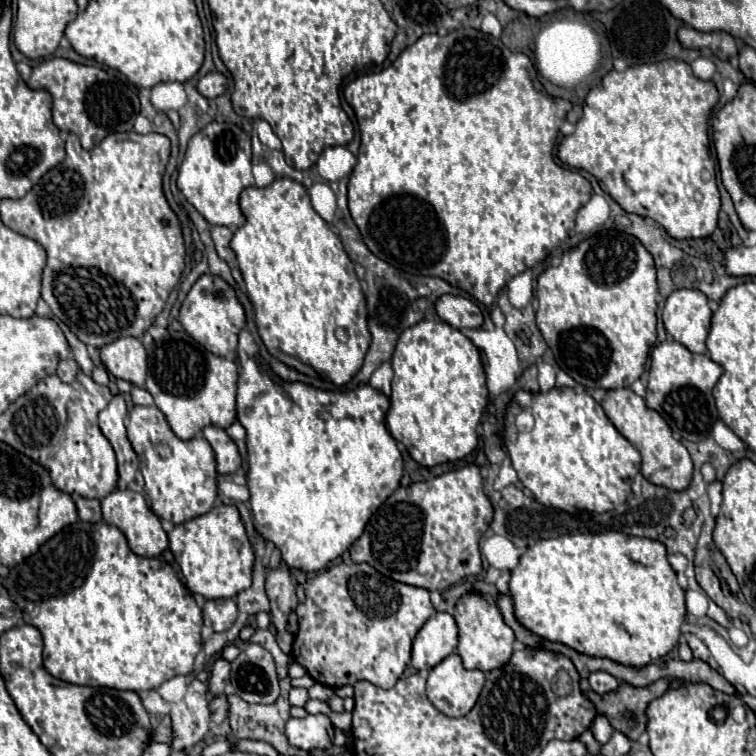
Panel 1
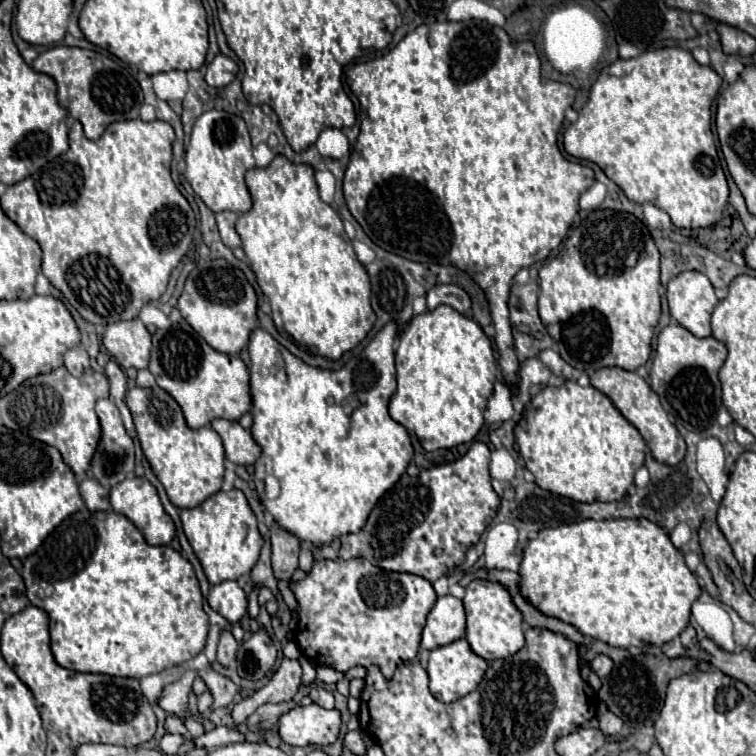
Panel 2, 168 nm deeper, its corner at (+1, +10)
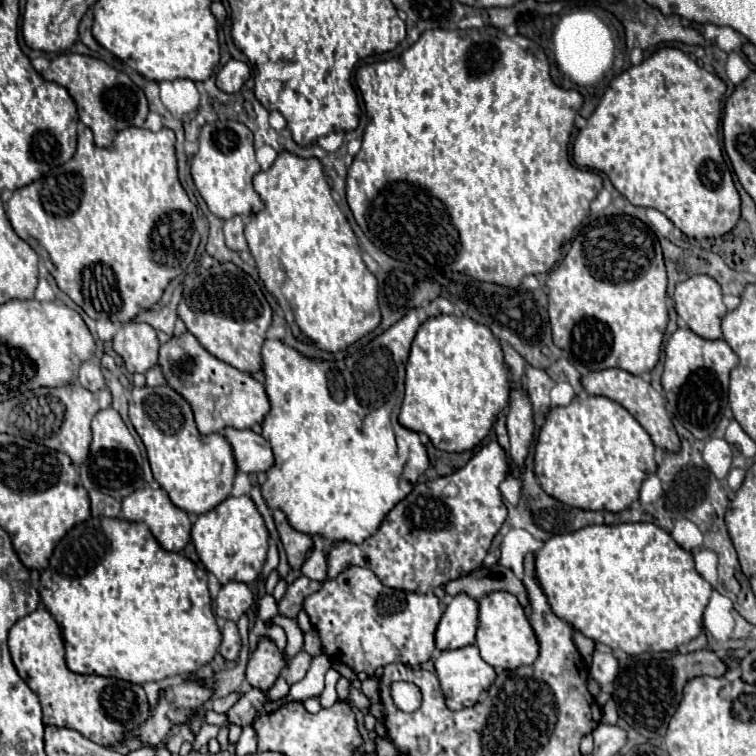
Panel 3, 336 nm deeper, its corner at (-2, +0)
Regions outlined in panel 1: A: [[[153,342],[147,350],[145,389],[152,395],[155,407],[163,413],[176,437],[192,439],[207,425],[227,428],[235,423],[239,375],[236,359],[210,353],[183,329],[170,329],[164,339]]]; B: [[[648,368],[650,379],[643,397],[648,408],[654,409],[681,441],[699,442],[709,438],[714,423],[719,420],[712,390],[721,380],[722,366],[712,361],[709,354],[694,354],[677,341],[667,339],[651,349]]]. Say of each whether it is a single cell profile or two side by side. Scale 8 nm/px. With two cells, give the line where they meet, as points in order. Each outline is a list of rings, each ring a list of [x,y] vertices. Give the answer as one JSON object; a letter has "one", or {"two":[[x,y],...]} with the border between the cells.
{"A":"one","B":"one"}

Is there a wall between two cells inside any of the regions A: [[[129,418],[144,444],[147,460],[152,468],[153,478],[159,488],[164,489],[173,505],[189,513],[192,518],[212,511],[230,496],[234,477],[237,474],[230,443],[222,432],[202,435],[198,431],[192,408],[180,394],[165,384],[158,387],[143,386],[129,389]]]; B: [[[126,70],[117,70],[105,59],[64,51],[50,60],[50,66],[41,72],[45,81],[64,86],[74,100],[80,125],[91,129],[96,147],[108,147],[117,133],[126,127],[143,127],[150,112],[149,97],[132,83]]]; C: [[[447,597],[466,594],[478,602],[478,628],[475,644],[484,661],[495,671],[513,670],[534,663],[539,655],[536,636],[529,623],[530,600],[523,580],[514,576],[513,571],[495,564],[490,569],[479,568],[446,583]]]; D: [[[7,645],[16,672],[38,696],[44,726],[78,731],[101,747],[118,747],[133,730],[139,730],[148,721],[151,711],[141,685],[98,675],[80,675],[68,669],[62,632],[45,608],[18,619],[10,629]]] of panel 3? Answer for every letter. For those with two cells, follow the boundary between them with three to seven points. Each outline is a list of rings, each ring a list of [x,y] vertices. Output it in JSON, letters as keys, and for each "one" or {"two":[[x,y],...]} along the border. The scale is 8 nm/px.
{"A":"one","B":"one","C":{"two":[[476,599],[492,590],[506,590],[511,592],[519,604],[527,611]]},"D":"one"}

